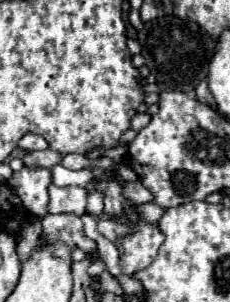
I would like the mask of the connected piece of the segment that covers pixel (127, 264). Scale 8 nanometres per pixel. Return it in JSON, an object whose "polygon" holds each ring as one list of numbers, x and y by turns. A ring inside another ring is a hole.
{"polygon":[[145,220,127,222,127,226,129,232,117,238,117,250,121,270,127,276,133,276,137,270,147,268,153,262,165,234,161,234,157,224,149,224]]}

